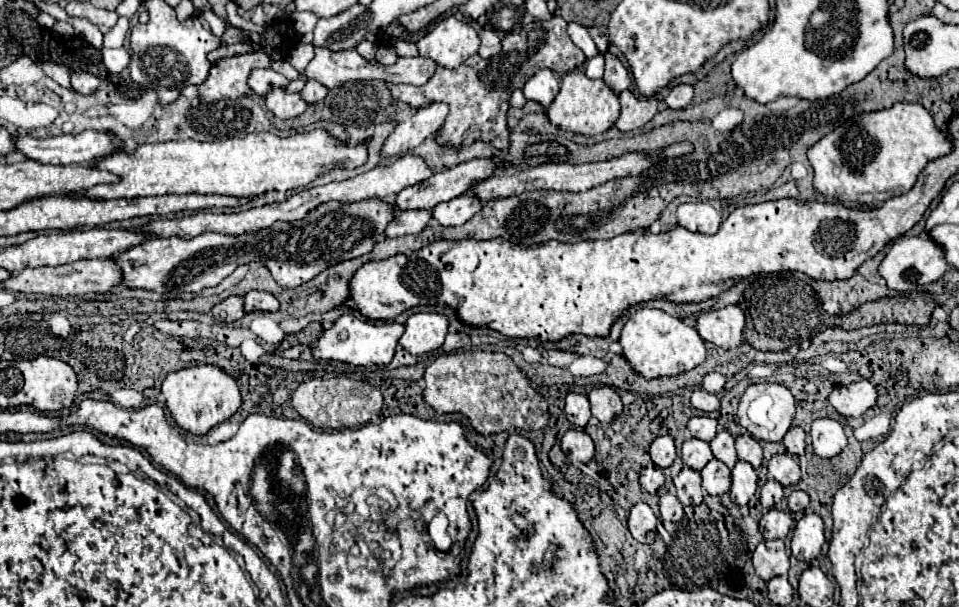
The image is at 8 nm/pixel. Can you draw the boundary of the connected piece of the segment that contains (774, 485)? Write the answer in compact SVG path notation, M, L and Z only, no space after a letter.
M768 479L760 491L762 507L772 509L776 503L780 503L780 499L782 499L782 485L778 485L778 481L774 481L774 479Z

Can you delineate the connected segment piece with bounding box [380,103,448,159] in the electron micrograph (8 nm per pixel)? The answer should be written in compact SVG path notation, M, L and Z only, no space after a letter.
M430 103L418 109L408 121L396 123L388 139L380 149L382 159L390 159L394 155L402 155L418 147L426 137L434 135L448 115L448 105L444 103Z

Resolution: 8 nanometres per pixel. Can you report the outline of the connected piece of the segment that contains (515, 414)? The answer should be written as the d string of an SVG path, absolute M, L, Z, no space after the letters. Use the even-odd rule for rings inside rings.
M462 351L440 355L426 367L424 399L436 413L466 415L484 437L512 429L544 429L550 417L548 401L530 385L530 379L506 353Z

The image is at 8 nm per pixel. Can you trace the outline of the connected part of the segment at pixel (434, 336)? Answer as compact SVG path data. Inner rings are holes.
M414 313L404 325L406 331L398 343L412 355L436 351L448 333L448 319L438 313Z

